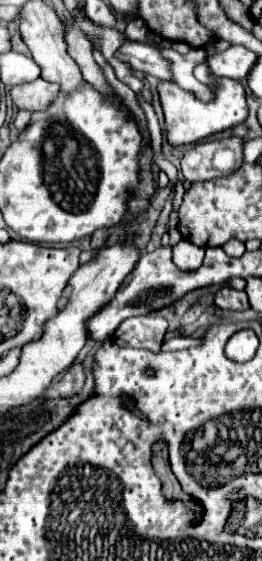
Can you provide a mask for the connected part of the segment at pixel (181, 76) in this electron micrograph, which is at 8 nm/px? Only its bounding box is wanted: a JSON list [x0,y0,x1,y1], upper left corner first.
[159,47,211,101]

